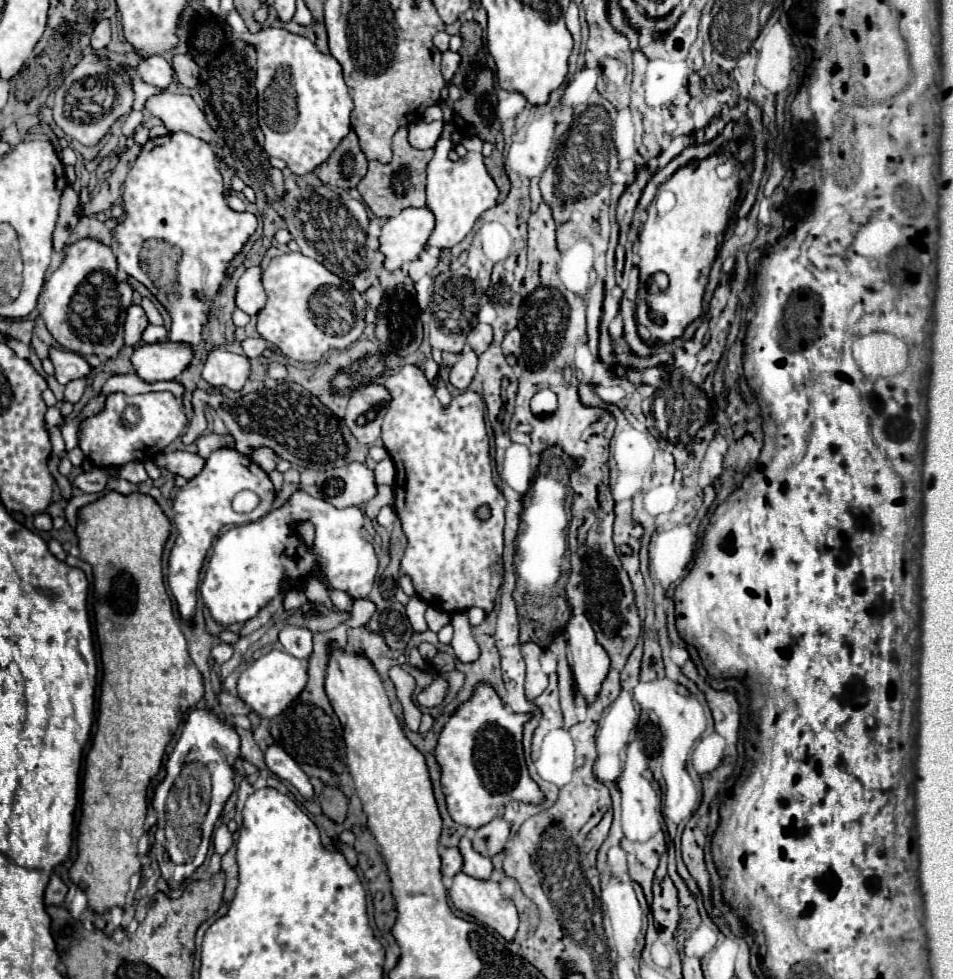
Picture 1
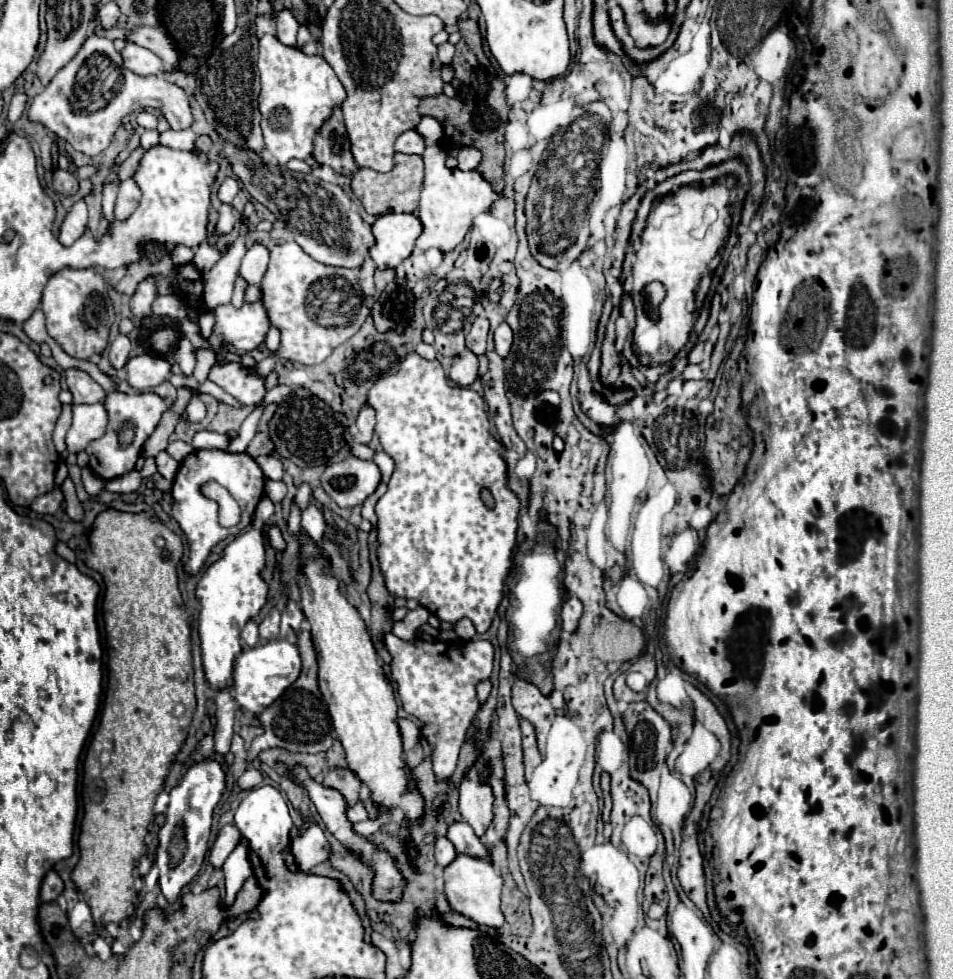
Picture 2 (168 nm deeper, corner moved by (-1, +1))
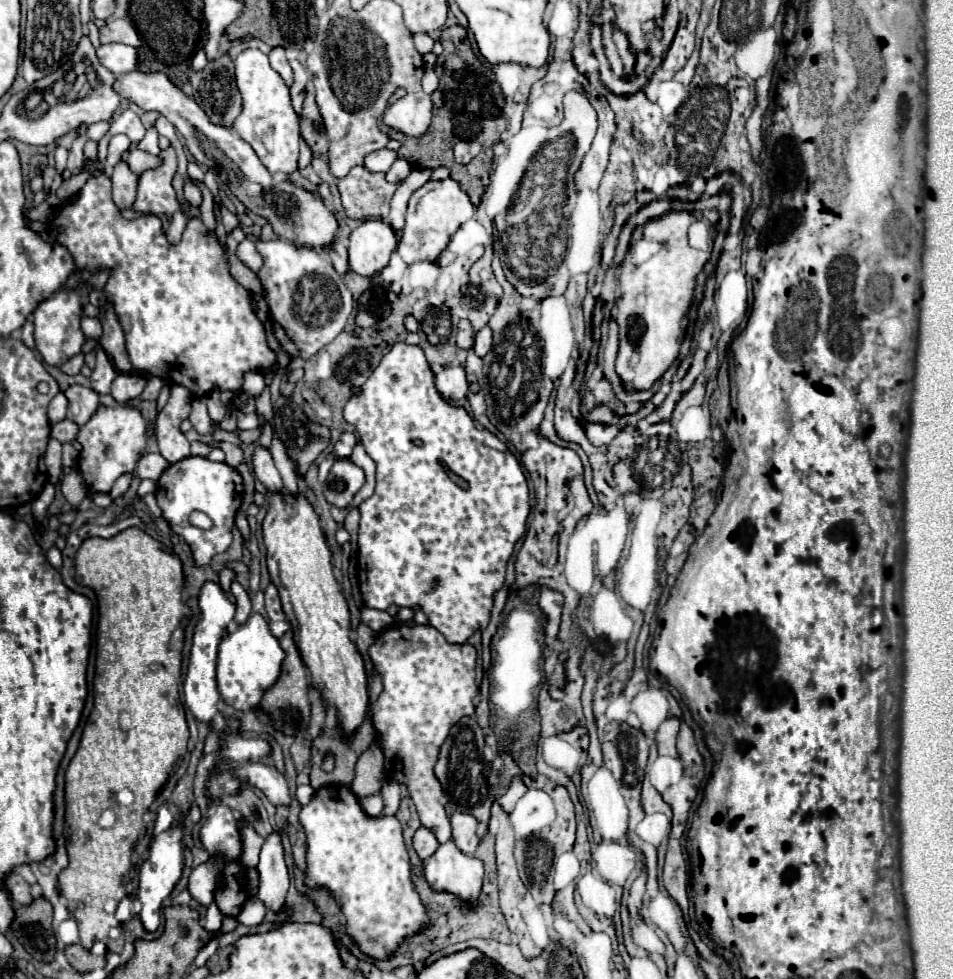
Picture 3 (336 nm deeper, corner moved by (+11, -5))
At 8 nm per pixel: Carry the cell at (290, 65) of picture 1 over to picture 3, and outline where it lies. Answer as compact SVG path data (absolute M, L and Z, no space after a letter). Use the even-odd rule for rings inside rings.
M248 48L234 60L236 84L242 94L242 114L236 118L234 130L246 140L270 174L292 174L298 170L300 144L300 114L290 102L290 88L282 76L270 66L268 56L258 48Z

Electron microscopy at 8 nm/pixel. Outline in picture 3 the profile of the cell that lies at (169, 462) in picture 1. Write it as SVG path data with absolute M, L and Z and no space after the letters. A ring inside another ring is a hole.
M122 474L118 480L116 480L116 484L112 486L112 490L110 490L110 496L116 500L116 498L120 498L128 488L130 488L130 482L132 482L132 474Z

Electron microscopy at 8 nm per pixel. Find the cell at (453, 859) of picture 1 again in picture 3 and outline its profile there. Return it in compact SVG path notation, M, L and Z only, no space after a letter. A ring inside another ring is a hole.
M418 828L414 834L414 850L420 856L420 860L428 860L438 850L438 840L428 832L428 828Z

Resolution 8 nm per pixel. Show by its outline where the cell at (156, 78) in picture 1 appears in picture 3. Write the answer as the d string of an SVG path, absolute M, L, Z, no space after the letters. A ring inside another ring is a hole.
M104 44L96 50L100 64L114 74L128 74L138 70L138 50L126 44Z

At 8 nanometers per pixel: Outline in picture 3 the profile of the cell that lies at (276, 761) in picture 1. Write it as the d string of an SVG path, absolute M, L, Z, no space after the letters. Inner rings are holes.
M326 786L324 792L316 792L314 802L308 804L308 810L300 814L300 822L306 830L308 842L308 886L324 886L336 898L342 914L348 922L348 934L354 938L364 954L370 958L386 958L402 942L402 938L420 930L422 924L428 924L426 908L422 906L414 884L410 880L410 860L402 840L400 822L394 816L370 818L362 812L358 798L346 786Z

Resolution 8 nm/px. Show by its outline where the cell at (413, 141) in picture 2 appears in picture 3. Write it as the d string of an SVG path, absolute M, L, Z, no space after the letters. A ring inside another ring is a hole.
M376 150L372 154L368 154L368 160L364 162L364 168L370 172L388 172L390 166L398 160L398 152L396 150Z

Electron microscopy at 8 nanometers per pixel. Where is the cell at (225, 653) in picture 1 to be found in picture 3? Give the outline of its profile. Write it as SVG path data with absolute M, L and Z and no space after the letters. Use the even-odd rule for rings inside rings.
M232 582L232 594L236 596L236 608L238 608L236 616L234 616L234 622L238 626L242 626L248 620L250 612L252 612L252 604L250 604L250 598L248 598L246 590L238 582Z

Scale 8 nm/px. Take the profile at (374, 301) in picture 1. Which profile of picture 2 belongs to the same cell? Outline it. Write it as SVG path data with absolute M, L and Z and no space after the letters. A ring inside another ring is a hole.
M370 256L364 260L364 266L358 268L358 280L360 280L362 292L366 296L372 296L374 294L374 270L376 270L376 264L372 262Z

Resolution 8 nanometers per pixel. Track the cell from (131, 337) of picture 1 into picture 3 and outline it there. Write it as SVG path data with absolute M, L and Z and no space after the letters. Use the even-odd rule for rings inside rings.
M98 350L96 366L94 366L92 376L90 376L92 390L96 390L98 394L108 394L110 392L110 384L112 384L112 380L116 376L118 376L118 370L114 368L112 360L108 358L108 354L104 350Z

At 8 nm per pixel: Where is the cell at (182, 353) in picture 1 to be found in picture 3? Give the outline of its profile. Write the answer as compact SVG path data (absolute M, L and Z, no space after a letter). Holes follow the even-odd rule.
M118 372L112 382L112 396L118 404L124 404L128 398L136 398L146 388L146 380L132 372Z

